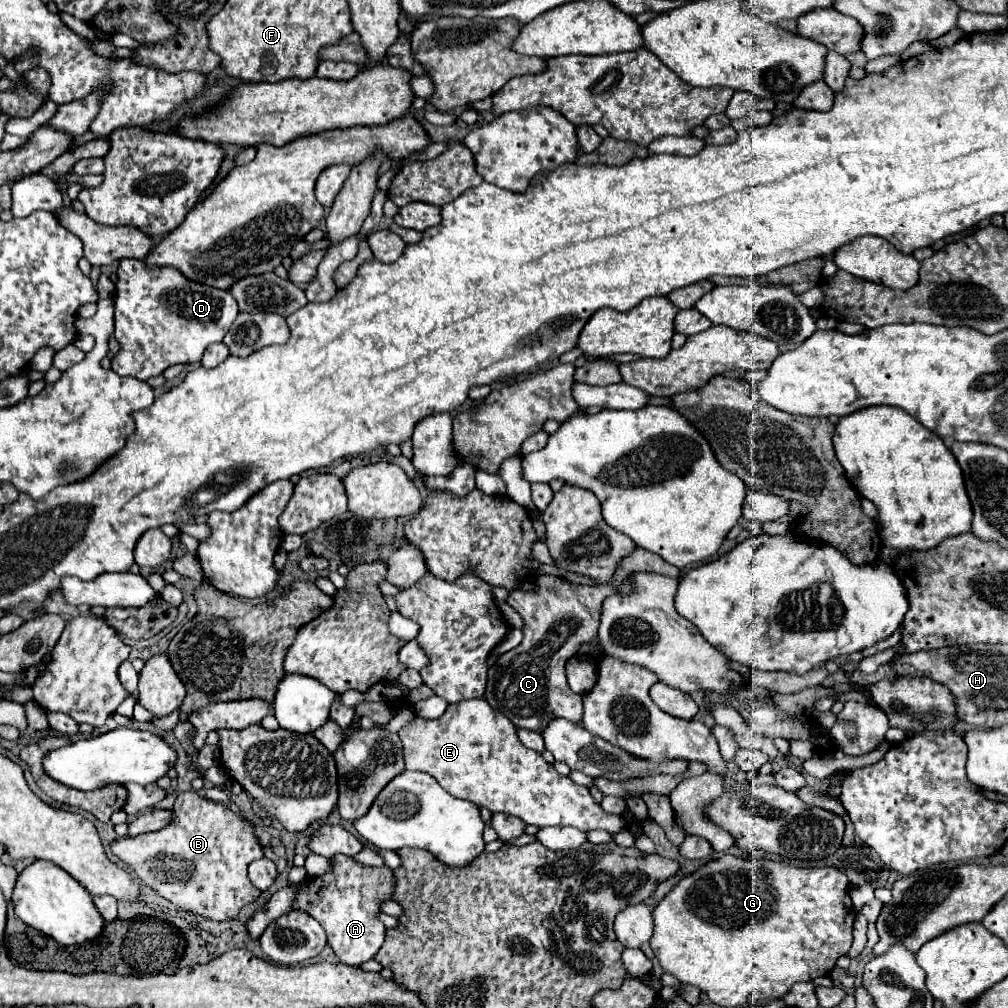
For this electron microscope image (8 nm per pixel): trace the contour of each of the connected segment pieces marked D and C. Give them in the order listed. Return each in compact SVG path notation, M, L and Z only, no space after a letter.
M121 260L115 284L119 352L111 358L111 370L119 376L149 380L169 366L199 362L209 344L223 340L237 314L237 302L225 290L195 284L177 268L151 268L139 260Z
M615 572L611 582L601 586L575 586L563 578L543 574L533 580L533 590L511 590L507 604L523 618L523 642L499 656L487 672L485 700L497 712L503 712L515 726L541 732L549 720L565 718L579 722L583 716L581 696L565 680L565 662L579 652L579 644L597 638L601 604L607 596L619 592L625 572Z

